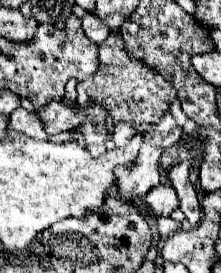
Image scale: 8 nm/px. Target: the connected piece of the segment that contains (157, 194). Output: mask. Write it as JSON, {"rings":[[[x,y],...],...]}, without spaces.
{"rings":[[[156,185],[144,195],[140,207],[148,217],[168,217],[178,207],[176,191],[170,185]]]}

